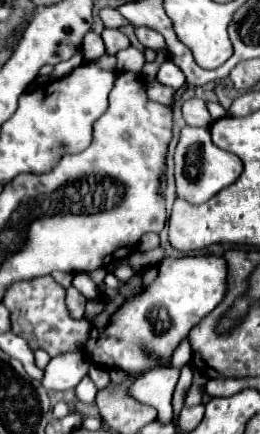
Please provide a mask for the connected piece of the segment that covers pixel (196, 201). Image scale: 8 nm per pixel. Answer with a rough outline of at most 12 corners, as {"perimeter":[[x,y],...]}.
{"perimeter":[[185,125],[175,147],[175,195],[201,205],[231,185],[241,159]]}

